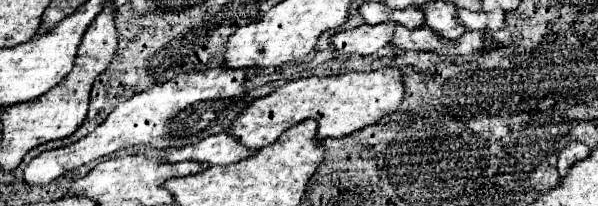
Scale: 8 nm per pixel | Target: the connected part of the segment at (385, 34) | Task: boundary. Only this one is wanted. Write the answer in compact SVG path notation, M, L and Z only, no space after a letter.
M382 22L376 26L358 26L354 30L342 30L332 36L332 44L342 54L374 54L376 50L384 48L394 34L394 22Z

